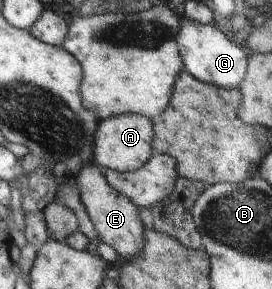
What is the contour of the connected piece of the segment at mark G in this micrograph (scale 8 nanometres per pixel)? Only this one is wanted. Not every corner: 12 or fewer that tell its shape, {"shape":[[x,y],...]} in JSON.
{"shape":[[181,16],[175,42],[197,80],[239,88],[248,56],[214,24]]}

